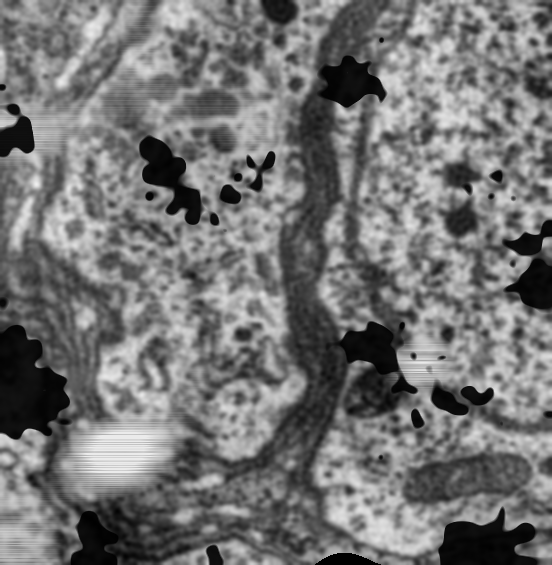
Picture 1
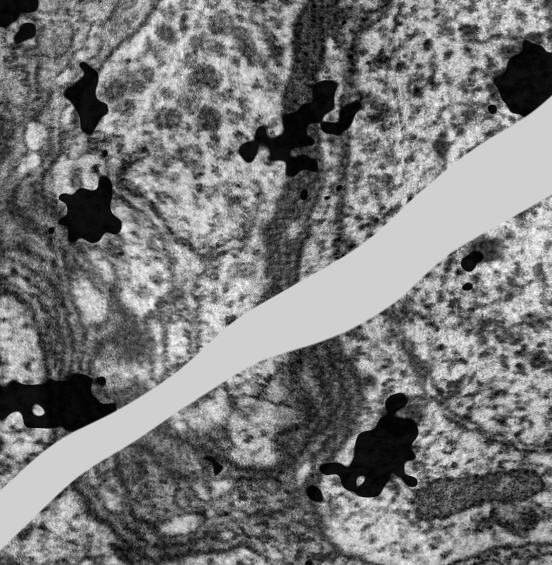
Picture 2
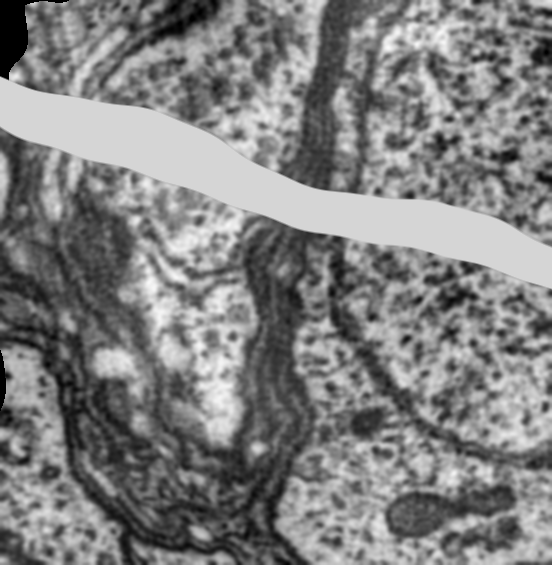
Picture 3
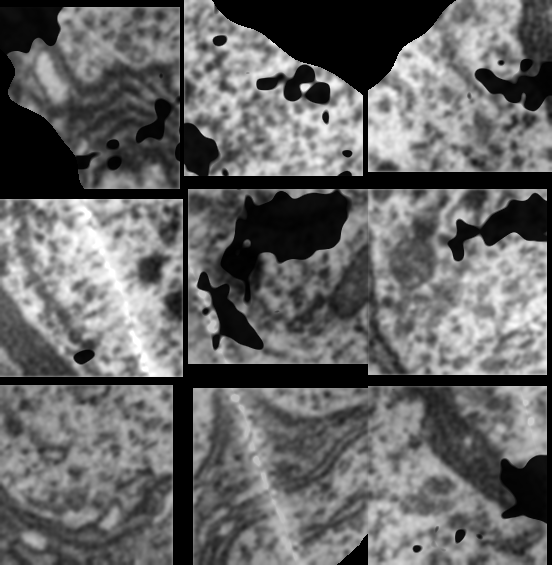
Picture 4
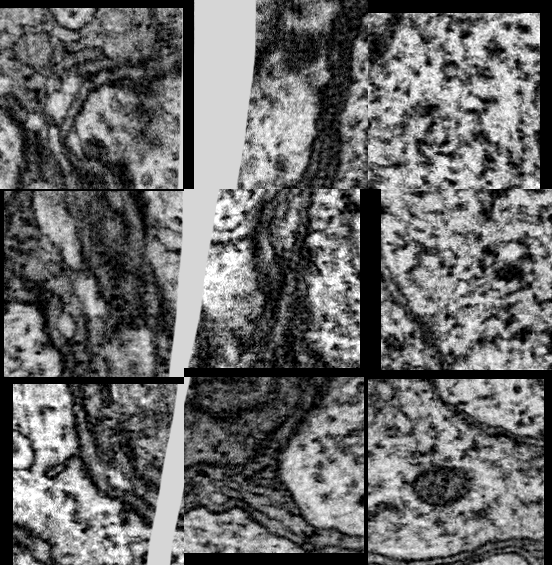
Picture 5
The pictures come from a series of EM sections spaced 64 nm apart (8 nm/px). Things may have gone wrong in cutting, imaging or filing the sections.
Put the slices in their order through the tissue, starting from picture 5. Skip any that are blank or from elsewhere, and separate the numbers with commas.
5, 3, 2, 1, 4

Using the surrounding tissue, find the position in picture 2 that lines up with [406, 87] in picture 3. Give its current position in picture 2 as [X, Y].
[382, 88]

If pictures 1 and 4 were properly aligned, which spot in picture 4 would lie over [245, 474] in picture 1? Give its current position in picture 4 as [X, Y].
[210, 465]

